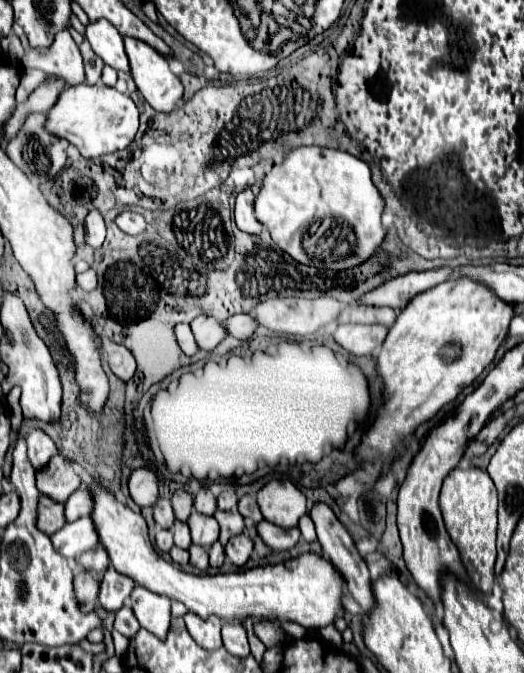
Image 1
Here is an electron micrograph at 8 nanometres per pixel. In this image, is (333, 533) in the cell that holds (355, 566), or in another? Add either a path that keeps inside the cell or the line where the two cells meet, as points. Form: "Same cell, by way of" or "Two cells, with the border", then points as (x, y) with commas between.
Same cell, by way of (347, 558)

